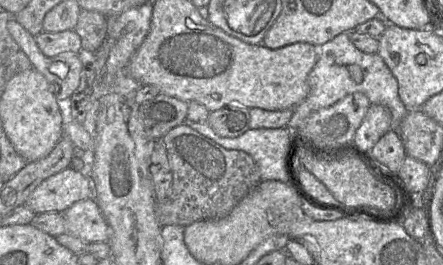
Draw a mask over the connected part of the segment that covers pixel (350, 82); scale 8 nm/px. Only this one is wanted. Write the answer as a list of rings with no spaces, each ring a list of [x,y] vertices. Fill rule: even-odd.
[[[343,32],[318,48],[318,59],[308,75],[309,94],[293,108],[293,116],[288,127],[290,130],[298,126],[310,113],[328,108],[348,94],[361,92],[367,96],[371,104],[387,107],[391,114],[390,130],[397,132],[402,119],[407,114],[398,93],[398,81],[378,53],[364,53],[357,49],[349,39],[349,33]]]

